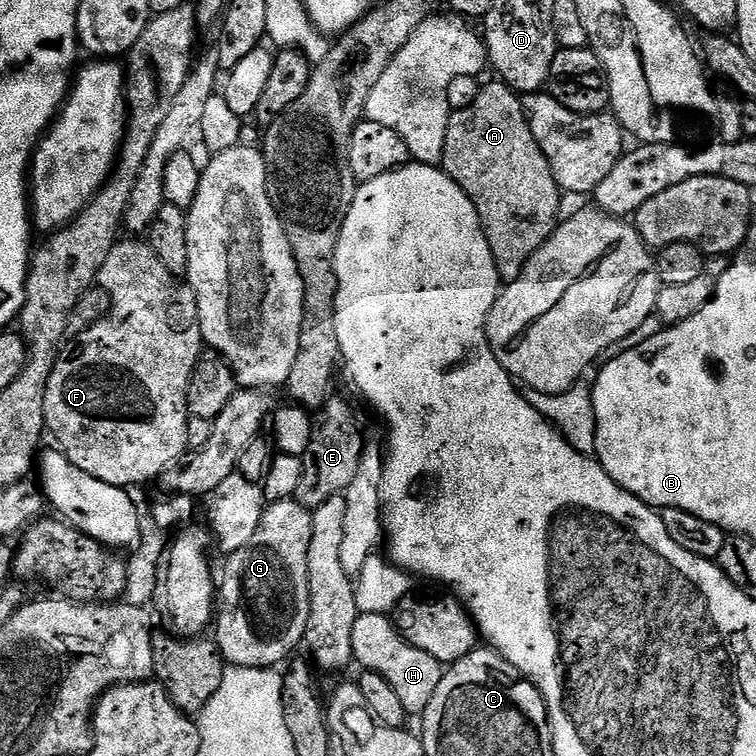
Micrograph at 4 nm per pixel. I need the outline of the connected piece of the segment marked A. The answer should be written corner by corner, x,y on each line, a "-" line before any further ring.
485,83
470,106
453,111
446,130
446,150
442,167
445,174
454,178
458,186
462,186
470,202
474,202
474,210
478,210
478,218
482,222
486,242
490,242
490,254
494,254
500,279
507,282
518,278
526,262
530,262
532,255
552,237
552,231
556,229
562,216
562,193
554,182
554,174
550,174
546,154
542,154
538,142
534,142
534,134
530,134
523,99
507,84
495,83

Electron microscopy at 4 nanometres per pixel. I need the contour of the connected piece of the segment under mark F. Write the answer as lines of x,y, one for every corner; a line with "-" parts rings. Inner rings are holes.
122,238
118,240
106,254
106,262
102,266
98,277
99,287
106,290
106,294
112,300
107,314
96,324
92,324
84,332
75,333
76,340
69,339
59,349
56,364
48,379
48,385
44,391
44,423
50,436
57,440
59,447
65,456
78,466
90,478
98,478
98,482
106,482
115,488
131,489
131,484
144,484
147,480
155,481
160,473
165,472
179,456
189,451
186,438
186,426
188,425
188,403
186,402
186,390
190,382
190,374
196,365
196,359
202,351
202,337
200,334
200,319
198,318
198,302
196,295
181,277
170,274
162,262
158,262
158,254
149,247
147,241
140,238

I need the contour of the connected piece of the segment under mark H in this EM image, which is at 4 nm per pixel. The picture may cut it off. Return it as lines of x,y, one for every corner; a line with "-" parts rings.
360,613
354,622
352,635
352,659
361,669
382,674
386,682
398,694
402,706
410,714
422,714
426,706
430,706
430,698
434,698
434,690
438,690
438,682
442,682
446,671
445,665
439,664
426,650
418,650
418,646
410,646
406,638
396,628
388,616
382,614

